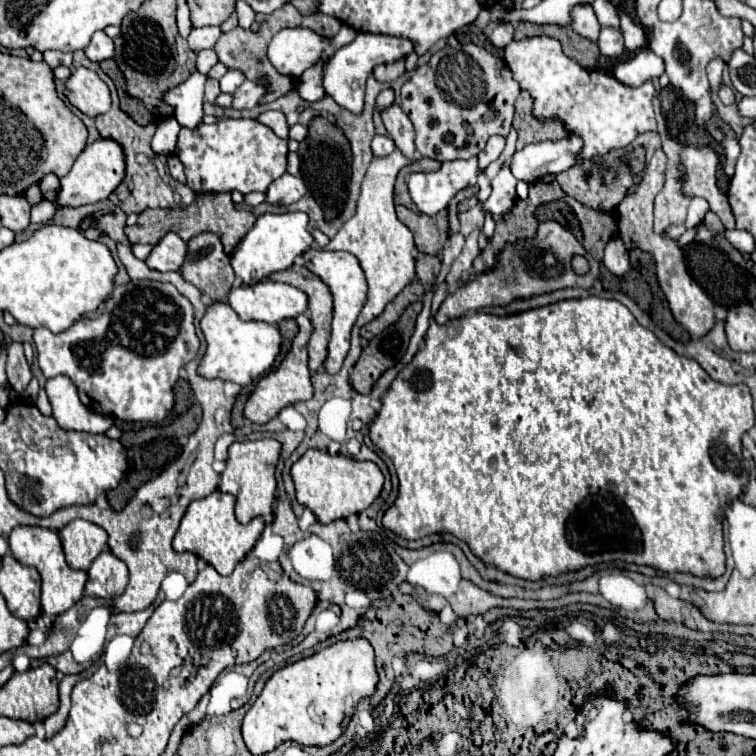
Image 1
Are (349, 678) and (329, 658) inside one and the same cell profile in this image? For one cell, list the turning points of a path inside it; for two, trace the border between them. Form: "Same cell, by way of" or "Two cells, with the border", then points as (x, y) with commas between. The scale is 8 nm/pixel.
Same cell, by way of (336, 670)

